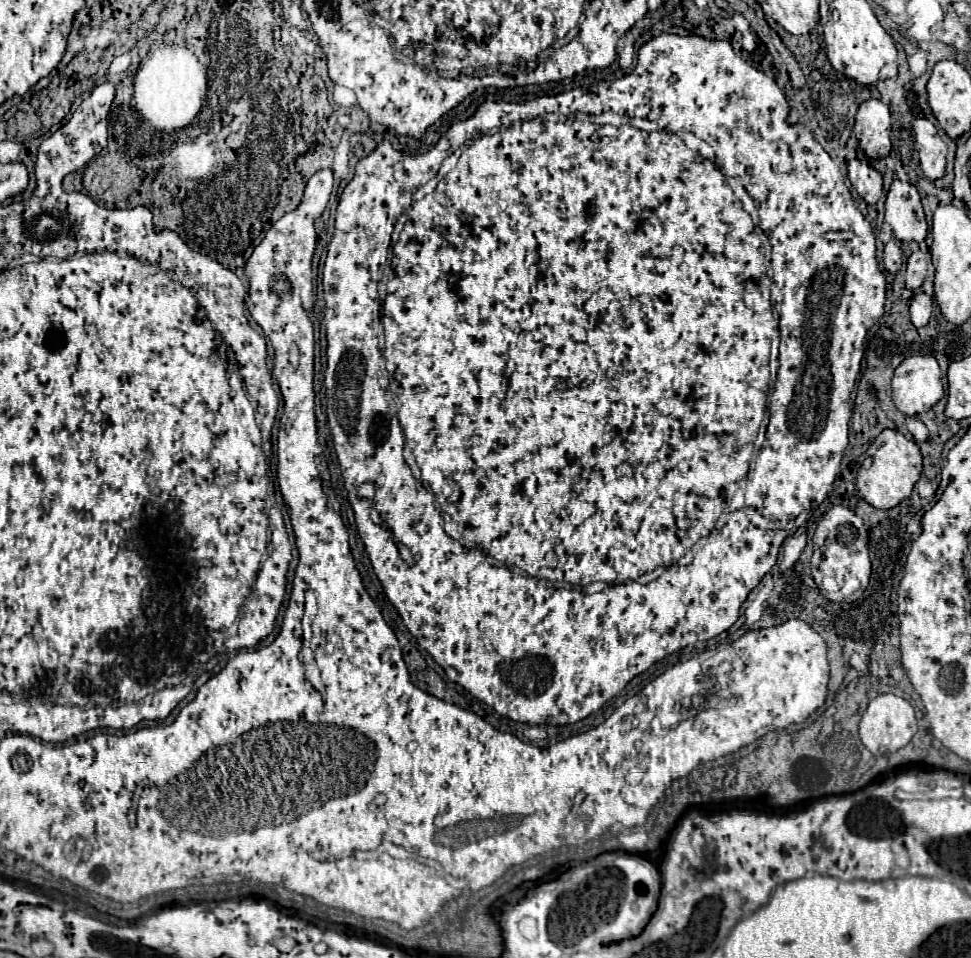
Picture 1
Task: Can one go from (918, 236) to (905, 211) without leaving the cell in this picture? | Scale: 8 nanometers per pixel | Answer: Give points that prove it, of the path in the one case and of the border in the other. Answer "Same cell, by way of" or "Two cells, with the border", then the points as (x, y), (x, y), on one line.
Same cell, by way of (908, 224)

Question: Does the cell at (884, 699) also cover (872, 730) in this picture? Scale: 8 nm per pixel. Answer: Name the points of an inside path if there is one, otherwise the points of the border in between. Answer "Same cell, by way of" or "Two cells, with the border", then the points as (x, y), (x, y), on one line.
Same cell, by way of (882, 716)

